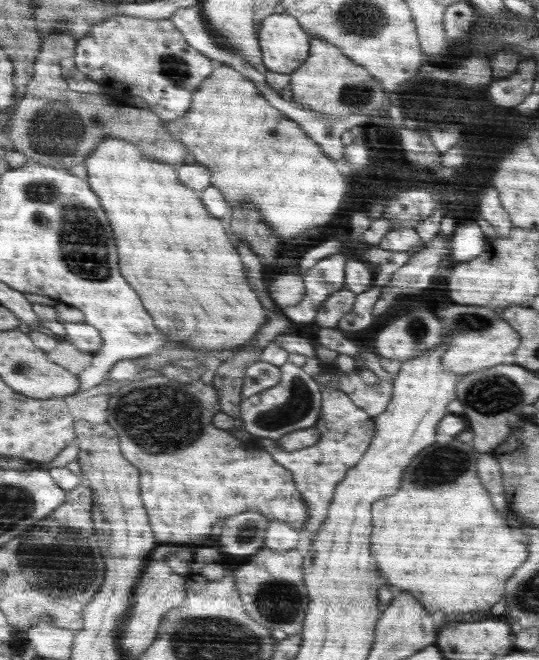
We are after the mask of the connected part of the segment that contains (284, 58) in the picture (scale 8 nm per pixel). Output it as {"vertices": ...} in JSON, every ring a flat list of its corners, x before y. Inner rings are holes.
{"vertices":[[274,13,260,23,263,64,268,71,290,74,311,54,310,34,295,16]]}

